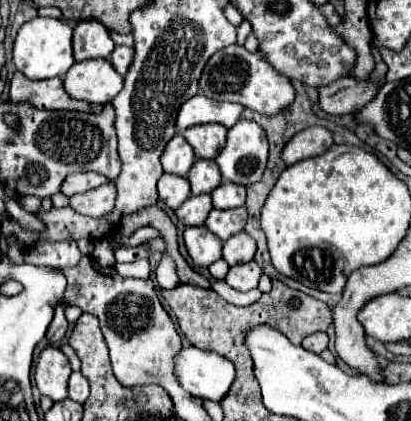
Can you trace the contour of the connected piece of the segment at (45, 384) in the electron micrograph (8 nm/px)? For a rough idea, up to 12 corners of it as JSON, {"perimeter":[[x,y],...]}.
{"perimeter":[[44,348],[34,374],[40,394],[68,398],[68,358]]}

